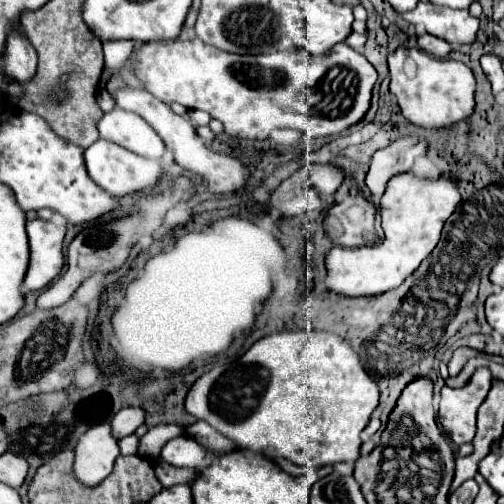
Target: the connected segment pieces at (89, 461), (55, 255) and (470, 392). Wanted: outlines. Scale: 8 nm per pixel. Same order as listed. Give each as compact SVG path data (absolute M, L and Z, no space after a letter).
M111 425L91 427L75 447L75 475L87 485L99 485L115 465L119 457L119 441L111 435Z
M31 219L27 221L27 235L31 259L23 287L27 291L41 291L61 273L65 229L51 221Z
M479 367L473 377L467 381L467 385L455 389L455 387L443 387L441 389L441 403L437 409L437 421L440 421L443 431L449 436L457 447L463 443L469 443L475 437L475 413L479 403L487 397L491 385L491 371L489 367Z

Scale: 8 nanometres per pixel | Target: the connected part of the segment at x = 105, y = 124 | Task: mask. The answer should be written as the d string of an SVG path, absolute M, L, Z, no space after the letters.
M115 107L97 121L101 139L109 139L141 157L159 159L165 153L165 143L147 121L131 111Z

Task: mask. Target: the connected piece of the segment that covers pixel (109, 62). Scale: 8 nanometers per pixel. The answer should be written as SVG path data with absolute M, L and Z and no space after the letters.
M118 40L104 42L104 69L103 79L109 77L115 71L121 71L121 65L125 65L125 61L129 59L131 51L133 51L133 41Z

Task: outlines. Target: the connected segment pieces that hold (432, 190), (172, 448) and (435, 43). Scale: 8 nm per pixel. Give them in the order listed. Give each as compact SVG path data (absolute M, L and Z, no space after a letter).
M399 173L389 179L385 195L379 201L381 227L385 239L371 247L335 247L325 257L325 285L341 295L377 295L399 287L419 263L435 249L441 239L445 221L453 215L461 201L459 183L451 173L441 173L437 179L419 177L415 173Z
M189 435L183 437L175 437L169 443L165 443L163 451L161 451L161 459L175 465L175 467L193 467L199 473L217 459L219 455L209 453L205 447L201 447L195 439L191 439Z
M429 33L419 35L417 43L419 43L419 47L421 47L425 53L431 53L431 55L435 55L435 57L447 57L447 55L451 53L451 45L449 45L447 41L443 41L443 39L439 39L439 37L433 37L433 35L429 35Z

